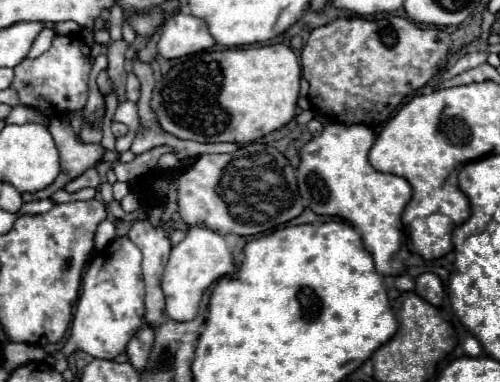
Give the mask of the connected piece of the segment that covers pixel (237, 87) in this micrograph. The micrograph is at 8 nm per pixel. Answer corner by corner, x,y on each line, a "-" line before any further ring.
284,44
222,52
198,52
176,60
152,90
152,110
160,128
180,140
250,144
296,116
300,62

